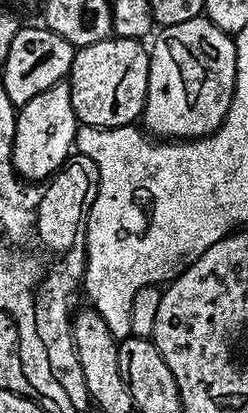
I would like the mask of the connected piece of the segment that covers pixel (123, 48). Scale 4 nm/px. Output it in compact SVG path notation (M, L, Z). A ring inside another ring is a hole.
M111 37L79 48L66 80L70 85L70 101L74 105L77 120L85 127L127 127L135 124L143 116L146 105L150 81L149 54L149 48L139 39Z

